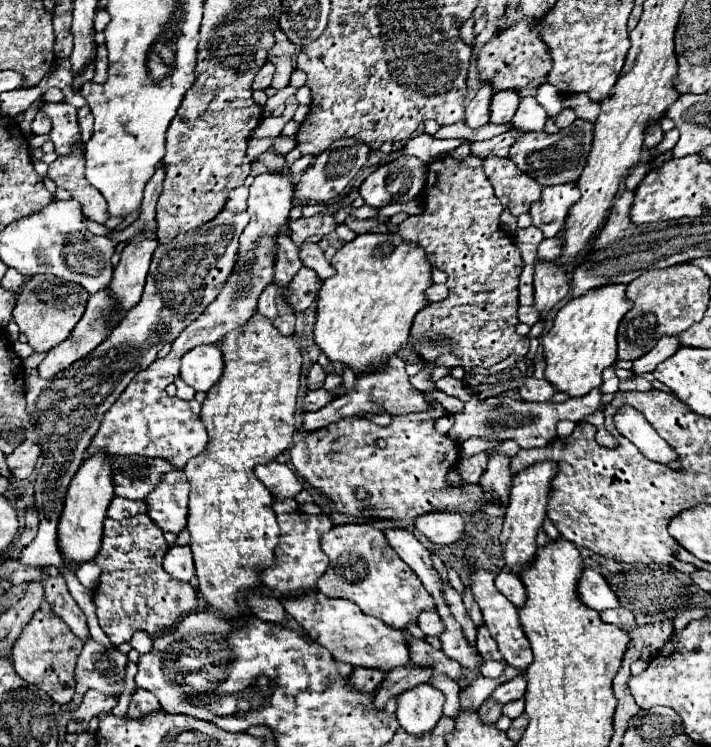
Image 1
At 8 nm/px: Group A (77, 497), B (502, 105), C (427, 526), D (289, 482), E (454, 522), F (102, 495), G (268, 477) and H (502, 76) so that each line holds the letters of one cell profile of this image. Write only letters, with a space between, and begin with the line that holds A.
A F
B
C E
D G
H

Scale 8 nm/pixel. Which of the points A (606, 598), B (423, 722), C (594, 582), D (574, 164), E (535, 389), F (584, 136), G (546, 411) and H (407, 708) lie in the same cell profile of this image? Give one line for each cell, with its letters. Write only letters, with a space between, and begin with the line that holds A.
A C
B H
D F
E
G

